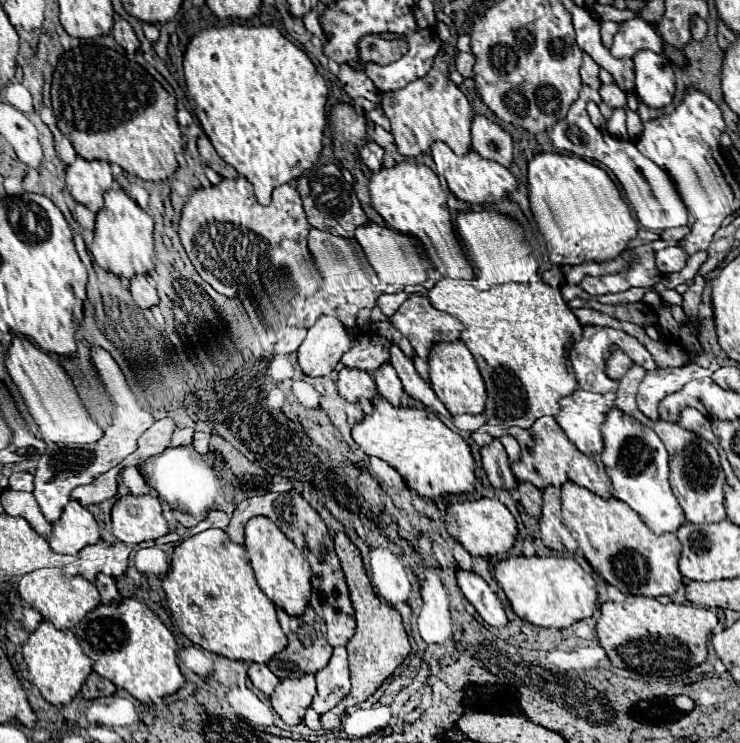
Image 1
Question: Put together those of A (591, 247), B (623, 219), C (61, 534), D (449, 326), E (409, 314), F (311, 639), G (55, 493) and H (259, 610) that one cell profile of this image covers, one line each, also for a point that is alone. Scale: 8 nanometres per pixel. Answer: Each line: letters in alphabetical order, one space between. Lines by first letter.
A B
C
D E
F
G
H

